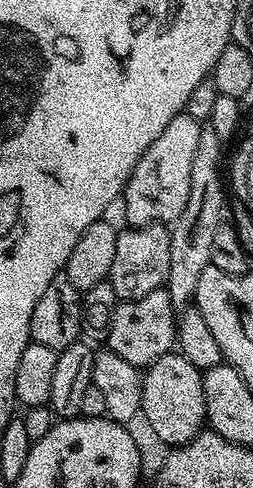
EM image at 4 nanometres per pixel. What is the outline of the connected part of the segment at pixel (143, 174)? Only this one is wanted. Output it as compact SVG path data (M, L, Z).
M184 113L173 117L173 121L165 125L161 137L157 137L157 141L153 141L153 145L145 149L121 196L123 215L130 226L174 223L181 209L185 209L185 201L189 201L189 172L193 170L193 156L197 153L197 141L200 137L201 124Z

